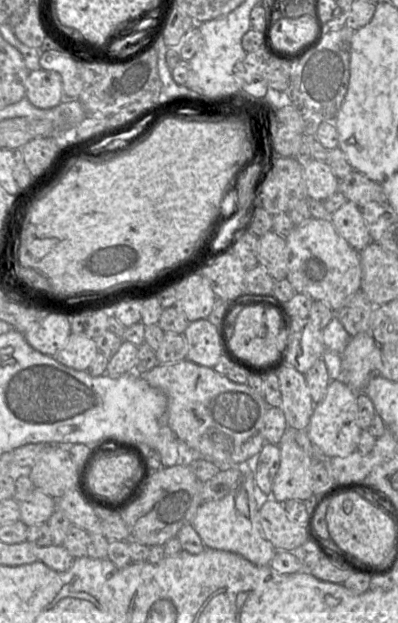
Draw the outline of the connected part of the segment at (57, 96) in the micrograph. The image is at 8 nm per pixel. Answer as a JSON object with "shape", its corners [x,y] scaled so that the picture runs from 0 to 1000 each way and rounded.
{"shape":[[[83,112],[65,127],[65,154],[98,175],[126,175],[161,159],[153,122],[136,114]]]}

